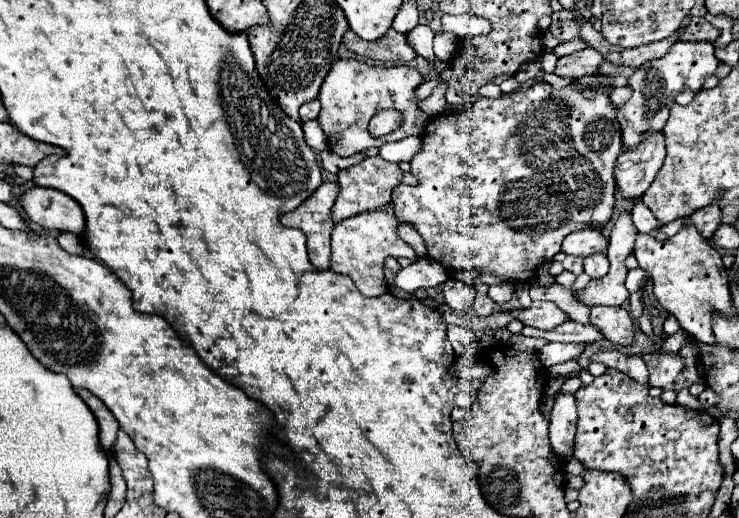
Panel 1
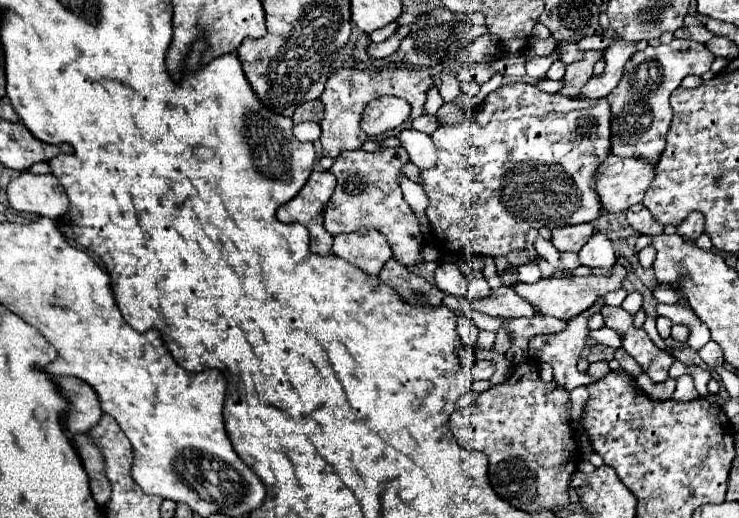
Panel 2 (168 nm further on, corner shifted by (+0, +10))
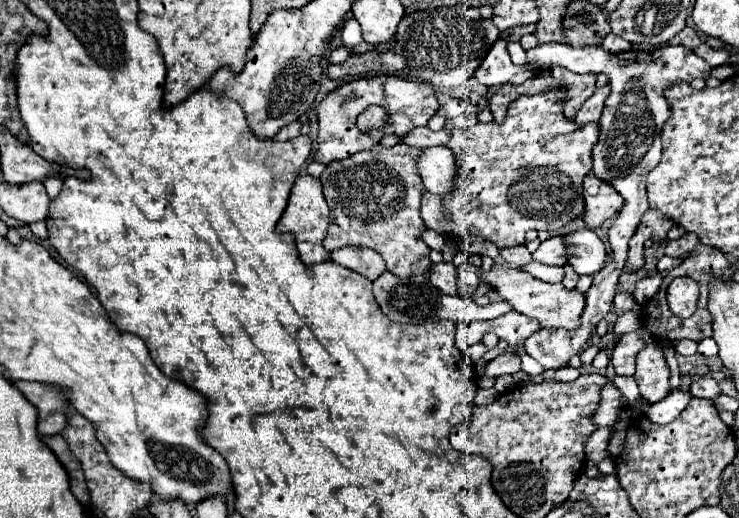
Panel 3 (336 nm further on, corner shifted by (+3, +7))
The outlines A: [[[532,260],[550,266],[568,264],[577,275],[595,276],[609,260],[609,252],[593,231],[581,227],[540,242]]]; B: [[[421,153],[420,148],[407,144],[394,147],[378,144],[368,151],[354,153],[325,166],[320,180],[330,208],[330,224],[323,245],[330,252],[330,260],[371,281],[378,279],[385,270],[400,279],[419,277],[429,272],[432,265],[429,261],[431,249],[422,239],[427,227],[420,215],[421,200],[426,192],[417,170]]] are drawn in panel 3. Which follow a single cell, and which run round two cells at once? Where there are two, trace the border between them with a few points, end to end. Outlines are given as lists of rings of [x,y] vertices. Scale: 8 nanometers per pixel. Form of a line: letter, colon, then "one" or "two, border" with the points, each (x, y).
A: two, border (561, 234), (566, 247), (566, 263)
B: two, border (330, 252), (333, 249), (347, 245), (372, 248), (383, 259), (386, 269)

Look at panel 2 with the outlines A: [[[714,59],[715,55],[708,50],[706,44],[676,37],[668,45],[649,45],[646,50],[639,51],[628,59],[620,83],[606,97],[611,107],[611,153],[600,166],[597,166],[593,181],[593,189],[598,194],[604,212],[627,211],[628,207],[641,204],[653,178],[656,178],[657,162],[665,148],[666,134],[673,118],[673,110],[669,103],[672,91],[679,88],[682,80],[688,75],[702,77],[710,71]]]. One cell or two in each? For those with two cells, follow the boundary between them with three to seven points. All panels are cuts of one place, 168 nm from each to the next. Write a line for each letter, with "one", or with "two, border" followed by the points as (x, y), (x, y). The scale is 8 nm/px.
A: two, border (610, 153), (615, 153), (622, 157), (643, 157), (646, 160), (656, 162)

